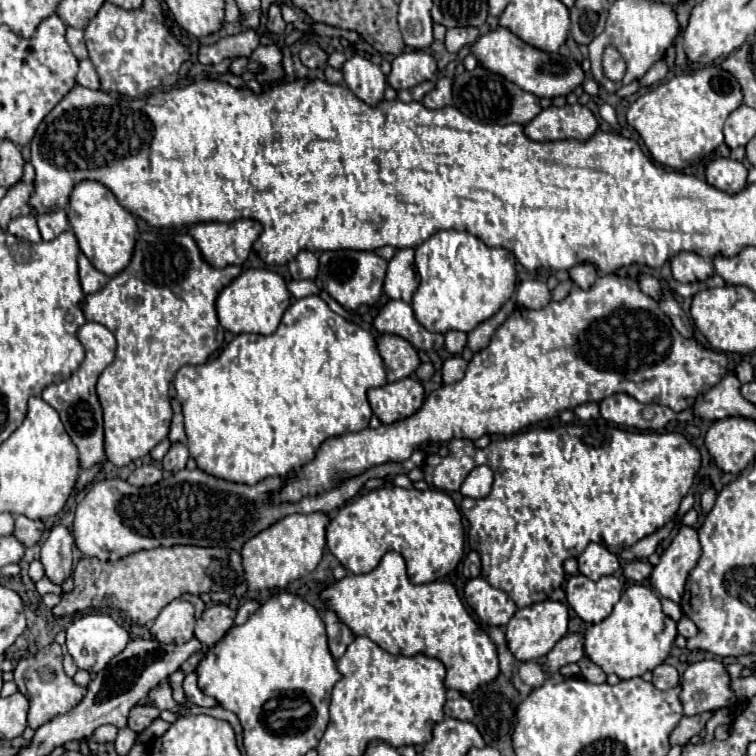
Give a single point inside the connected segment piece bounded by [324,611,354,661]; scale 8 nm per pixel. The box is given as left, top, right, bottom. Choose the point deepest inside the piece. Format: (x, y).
(339, 637)

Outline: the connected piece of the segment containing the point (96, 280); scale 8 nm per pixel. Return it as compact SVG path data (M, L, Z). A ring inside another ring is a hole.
M80 251L80 255L78 255L78 275L80 275L82 291L84 291L86 295L100 291L100 287L104 287L104 283L108 283L108 277L106 277L104 273L96 271L82 251Z

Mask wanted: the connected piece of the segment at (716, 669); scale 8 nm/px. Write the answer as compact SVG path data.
M720 661L692 663L680 681L680 701L684 715L698 715L730 707L736 697L730 689L730 677Z

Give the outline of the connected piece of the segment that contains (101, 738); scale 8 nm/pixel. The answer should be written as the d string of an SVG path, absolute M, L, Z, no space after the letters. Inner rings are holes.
M98 727L90 739L92 741L98 741L98 743L114 741L116 739L116 727Z

